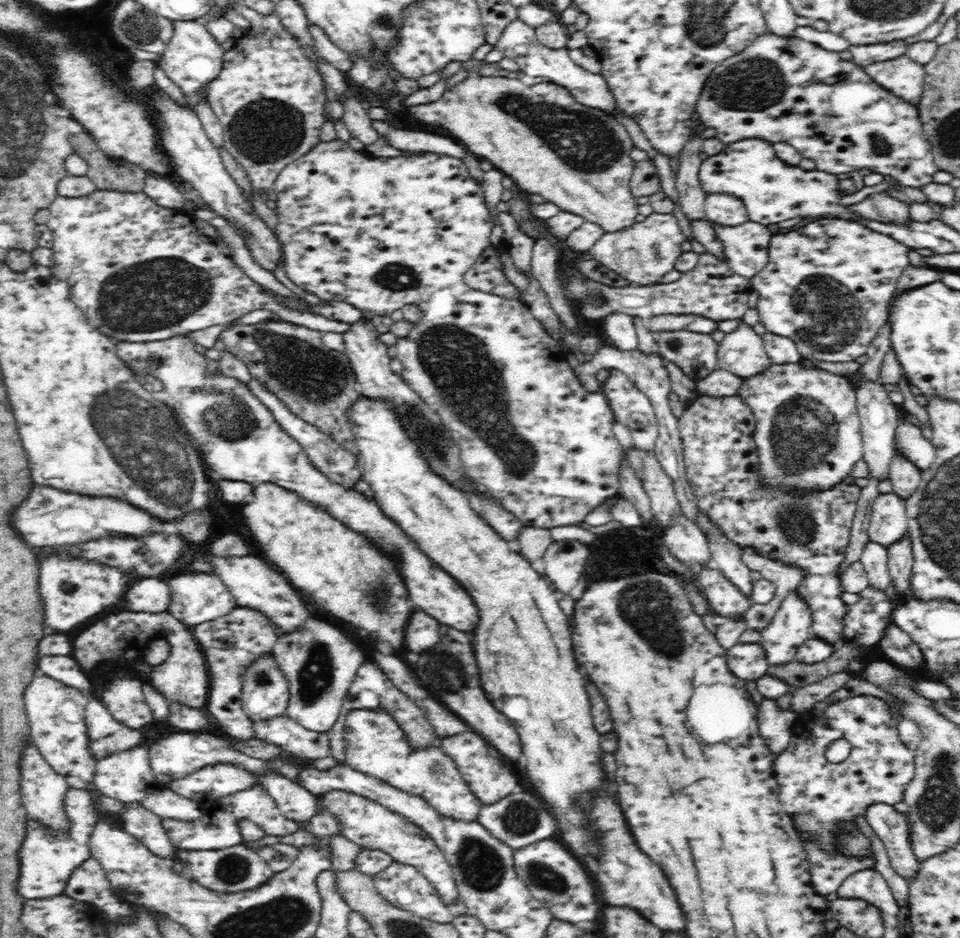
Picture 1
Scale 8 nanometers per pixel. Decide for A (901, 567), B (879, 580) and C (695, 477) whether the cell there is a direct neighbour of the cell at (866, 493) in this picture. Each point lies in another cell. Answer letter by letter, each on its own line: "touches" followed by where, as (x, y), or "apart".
A: apart
B: touches (862, 550)
C: touches (850, 535)

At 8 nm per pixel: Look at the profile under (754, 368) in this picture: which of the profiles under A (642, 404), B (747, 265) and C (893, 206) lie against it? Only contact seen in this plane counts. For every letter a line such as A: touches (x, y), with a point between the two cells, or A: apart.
A: apart
B: apart
C: apart

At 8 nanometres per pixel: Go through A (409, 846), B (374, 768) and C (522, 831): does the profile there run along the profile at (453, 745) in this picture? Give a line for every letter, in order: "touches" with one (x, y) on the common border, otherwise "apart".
A: apart
B: touches (461, 774)
C: touches (503, 797)

